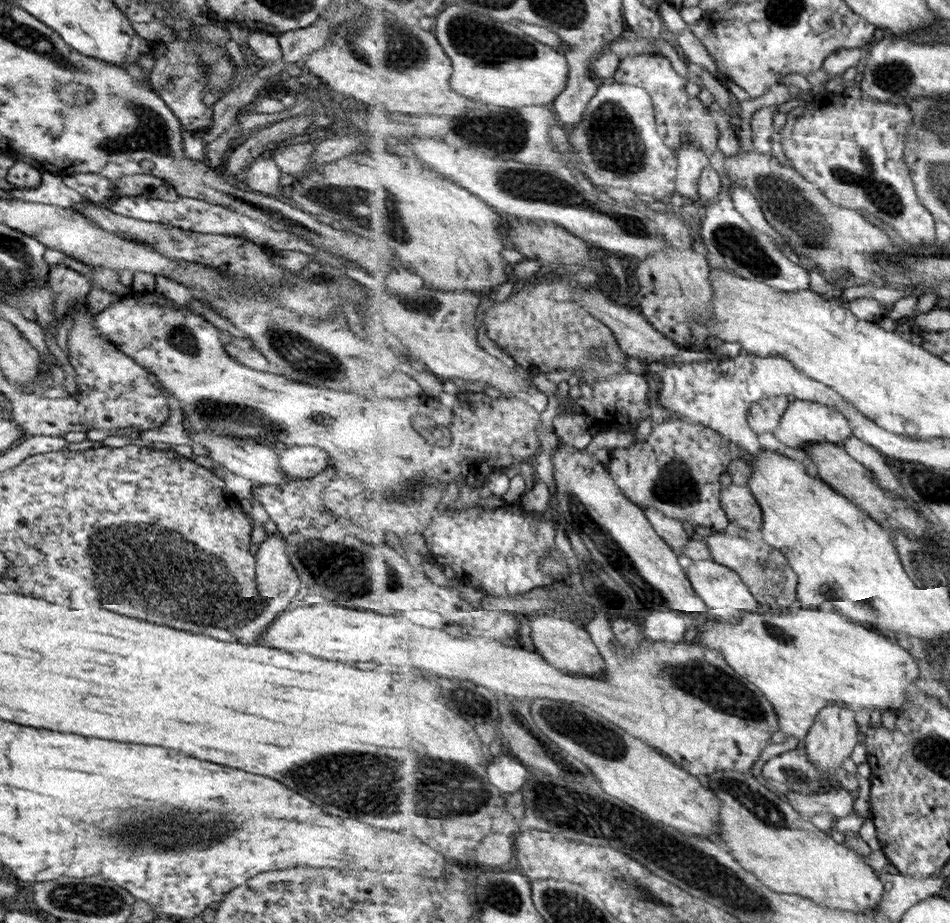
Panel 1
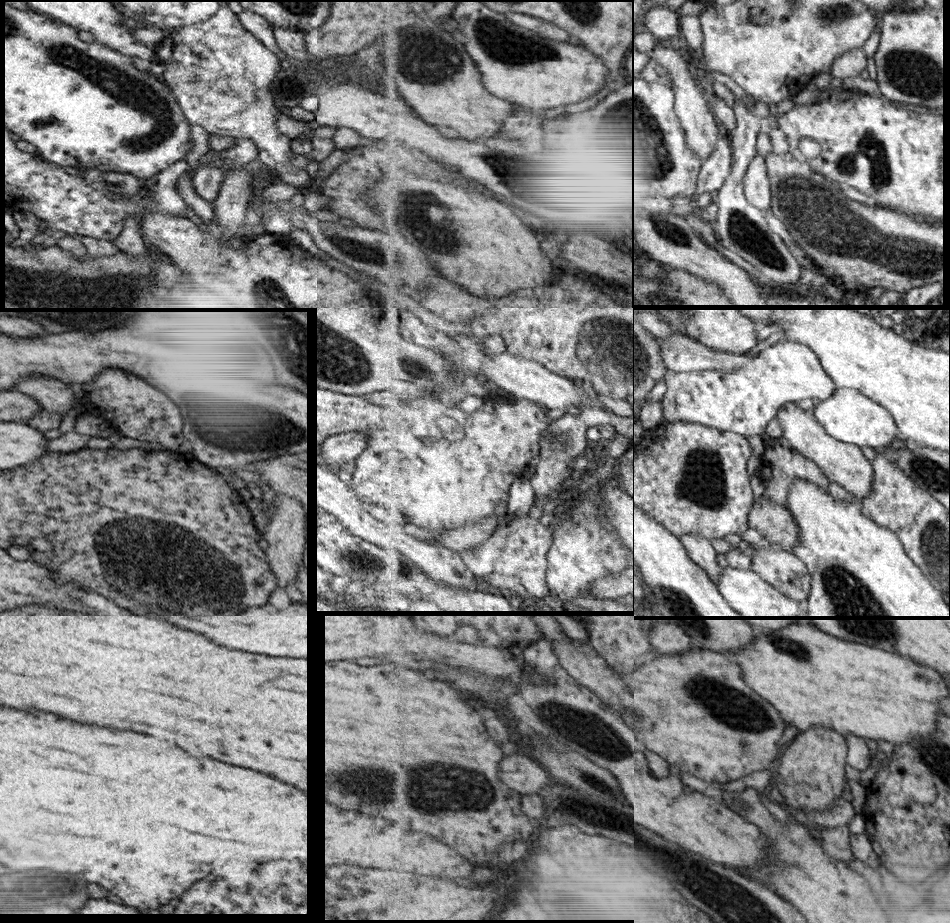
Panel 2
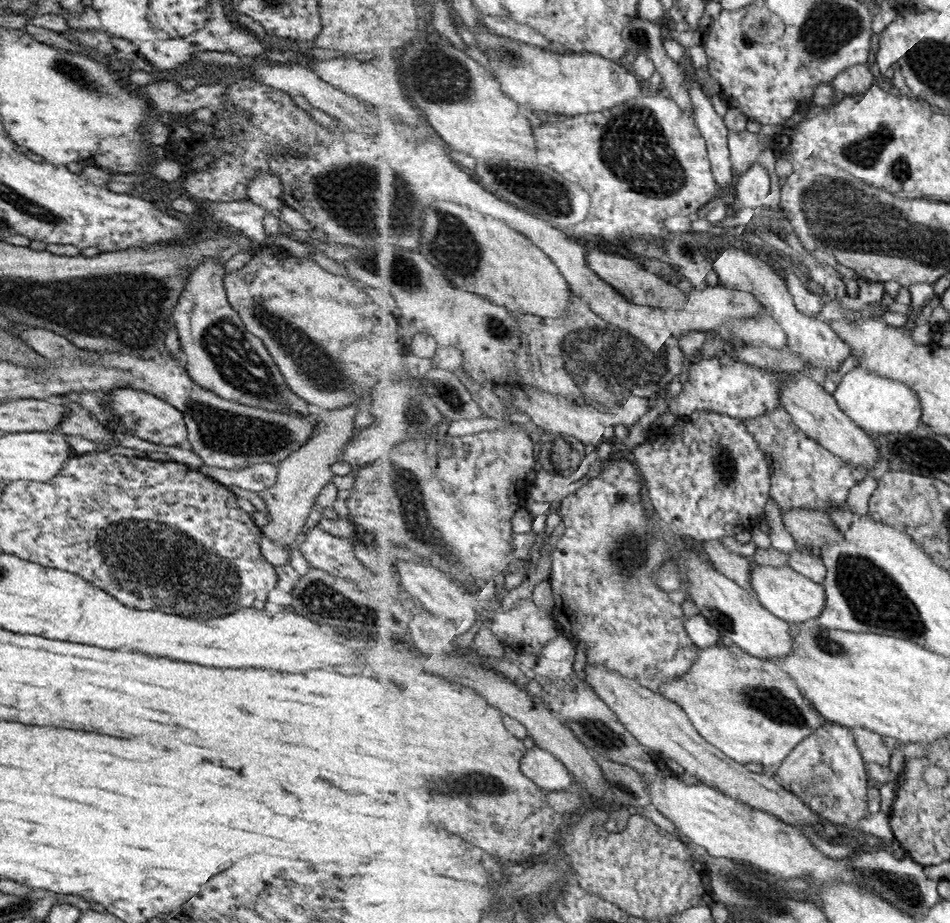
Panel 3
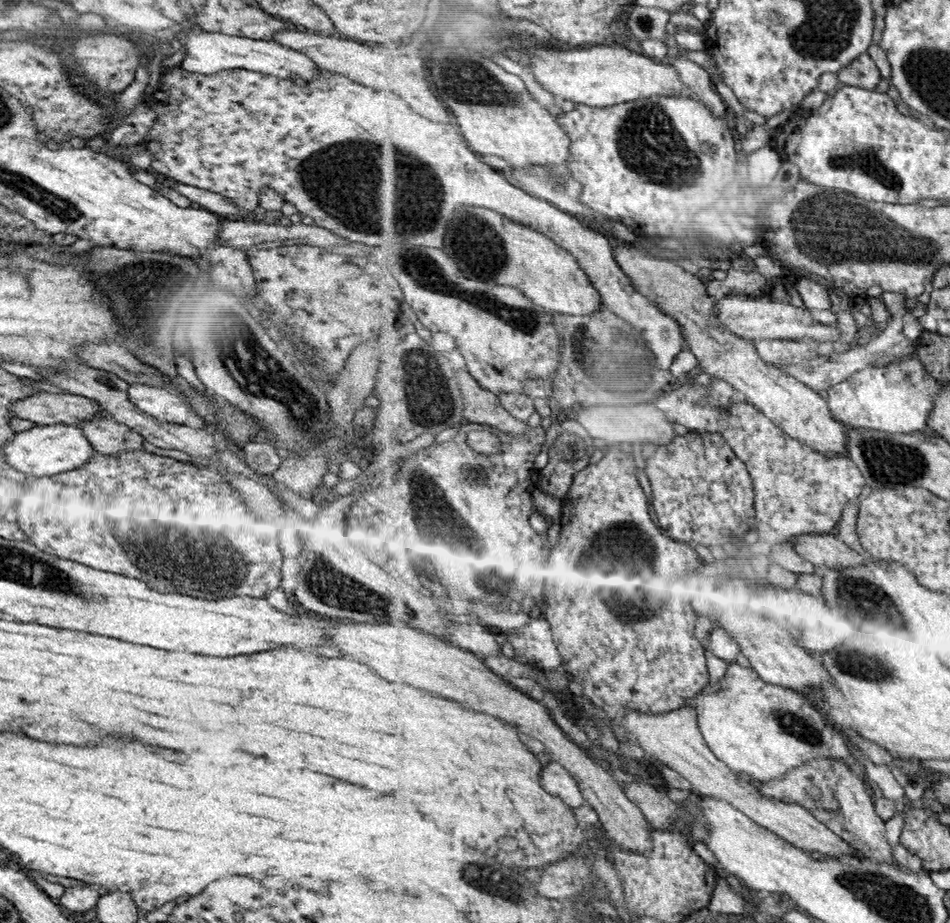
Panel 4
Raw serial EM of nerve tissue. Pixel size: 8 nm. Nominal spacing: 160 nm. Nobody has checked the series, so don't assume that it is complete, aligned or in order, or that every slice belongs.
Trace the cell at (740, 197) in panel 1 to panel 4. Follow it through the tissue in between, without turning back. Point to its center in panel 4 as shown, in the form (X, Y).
(765, 164)

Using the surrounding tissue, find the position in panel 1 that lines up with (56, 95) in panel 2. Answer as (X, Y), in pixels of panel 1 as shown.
(37, 93)

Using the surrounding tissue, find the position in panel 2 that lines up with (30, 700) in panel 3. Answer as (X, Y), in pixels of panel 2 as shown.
(28, 681)

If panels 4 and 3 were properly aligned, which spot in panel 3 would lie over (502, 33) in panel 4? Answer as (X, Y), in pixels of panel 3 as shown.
(499, 44)

